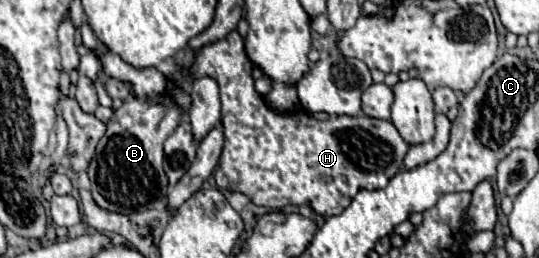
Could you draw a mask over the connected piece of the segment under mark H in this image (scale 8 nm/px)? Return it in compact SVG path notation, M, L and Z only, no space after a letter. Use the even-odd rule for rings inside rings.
M234 30L226 38L206 44L196 50L194 62L190 66L192 78L214 78L220 88L222 98L222 126L224 126L224 146L214 172L216 186L220 190L242 192L254 204L266 208L284 208L288 204L302 206L308 204L320 216L340 214L348 202L356 196L356 190L376 190L388 184L388 178L402 170L402 160L408 152L408 144L396 134L396 128L388 120L358 116L330 116L328 120L316 120L310 112L296 106L290 112L278 112L268 106L268 102L254 90L252 60L244 50L242 36Z

